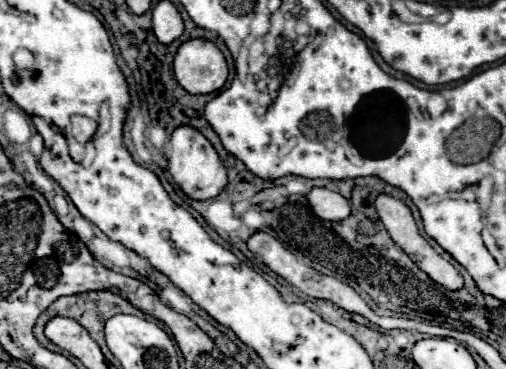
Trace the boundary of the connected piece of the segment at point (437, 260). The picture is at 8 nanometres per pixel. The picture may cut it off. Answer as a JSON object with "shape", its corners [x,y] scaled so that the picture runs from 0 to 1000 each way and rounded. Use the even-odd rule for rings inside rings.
{"shape":[[[753,526],[753,531],[745,531],[745,542],[741,542],[741,564],[745,564],[745,580],[749,580],[753,602],[761,607],[769,640],[777,645],[777,656],[781,656],[785,667],[792,667],[792,672],[800,678],[800,688],[804,688],[852,759],[860,759],[864,770],[872,770],[872,775],[883,780],[883,786],[907,786],[907,780],[915,780],[915,753],[911,753],[911,743],[907,743],[883,705],[875,705],[875,699],[844,661],[844,650],[828,634],[828,623],[824,623],[824,612],[820,612],[820,596],[816,596],[812,569],[808,569],[792,542],[785,542],[785,537],[777,537],[777,531],[765,531],[765,526]]]}

